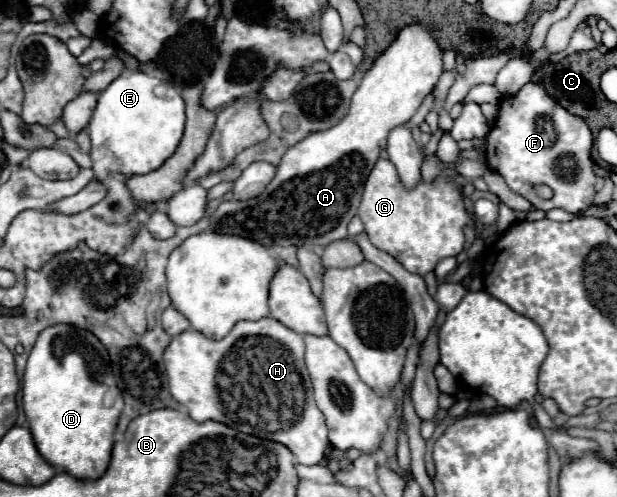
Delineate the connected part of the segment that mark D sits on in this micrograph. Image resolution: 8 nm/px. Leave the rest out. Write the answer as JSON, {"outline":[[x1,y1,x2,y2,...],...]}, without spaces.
{"outline":[[54,325,38,335,38,341,30,351,22,379,22,407,38,453,52,467,60,467,64,469,64,473,70,473,72,477,84,481,96,481,98,477,102,477,102,473,106,473,116,423,124,407,124,401,120,389,116,387,108,353,90,331,76,329,70,325]]}

